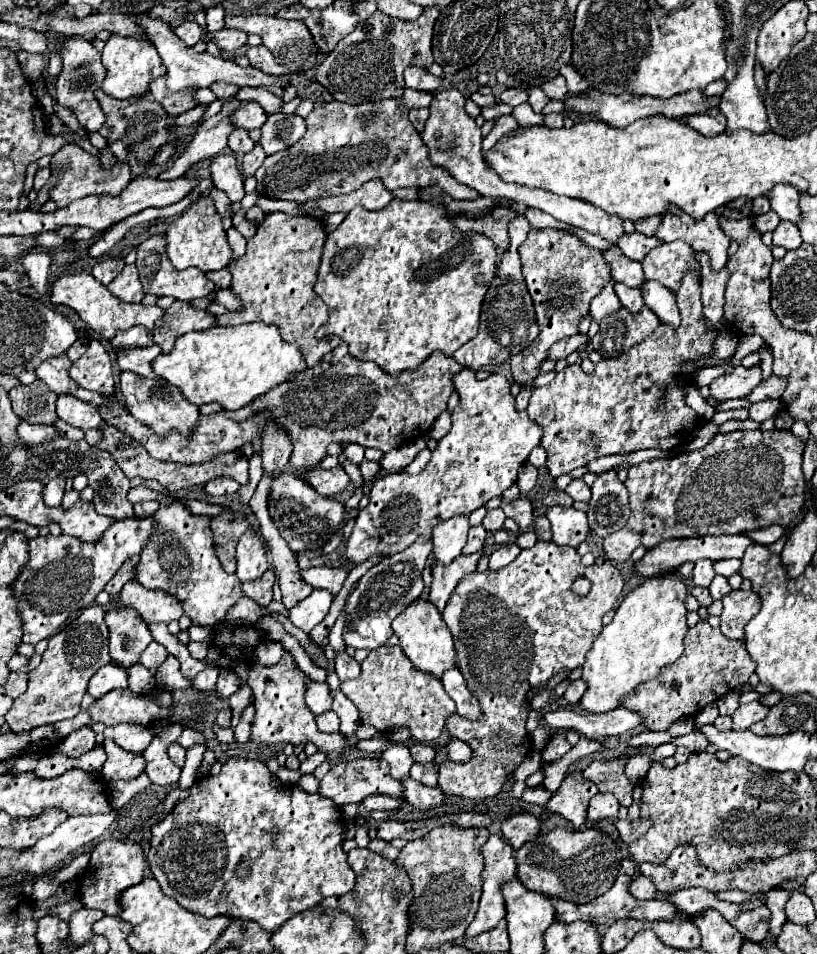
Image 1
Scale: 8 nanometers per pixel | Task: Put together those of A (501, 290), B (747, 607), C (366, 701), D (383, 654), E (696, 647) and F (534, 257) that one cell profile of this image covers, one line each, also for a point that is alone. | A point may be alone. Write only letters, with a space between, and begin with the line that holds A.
A
B
C D
E
F

